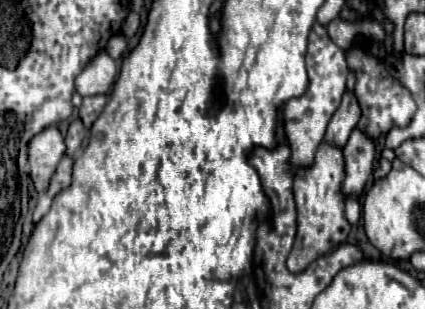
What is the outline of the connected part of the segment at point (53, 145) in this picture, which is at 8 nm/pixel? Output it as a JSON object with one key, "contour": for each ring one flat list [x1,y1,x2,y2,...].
{"contour":[[57,128,43,130,29,142,29,164,31,180,37,192,47,192,49,182,57,170,59,160,65,156,65,142]]}

